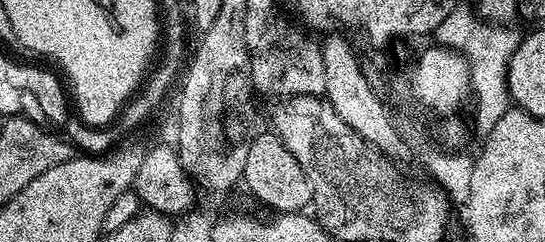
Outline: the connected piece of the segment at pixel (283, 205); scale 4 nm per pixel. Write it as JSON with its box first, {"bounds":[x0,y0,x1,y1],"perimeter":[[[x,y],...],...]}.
{"bounds":[242,132,312,214],"perimeter":[[[273,132],[259,134],[247,143],[247,155],[245,156],[245,172],[243,173],[242,185],[259,202],[264,202],[271,212],[281,214],[298,214],[306,211],[312,205],[311,185],[305,168],[285,148],[285,144]]]}

